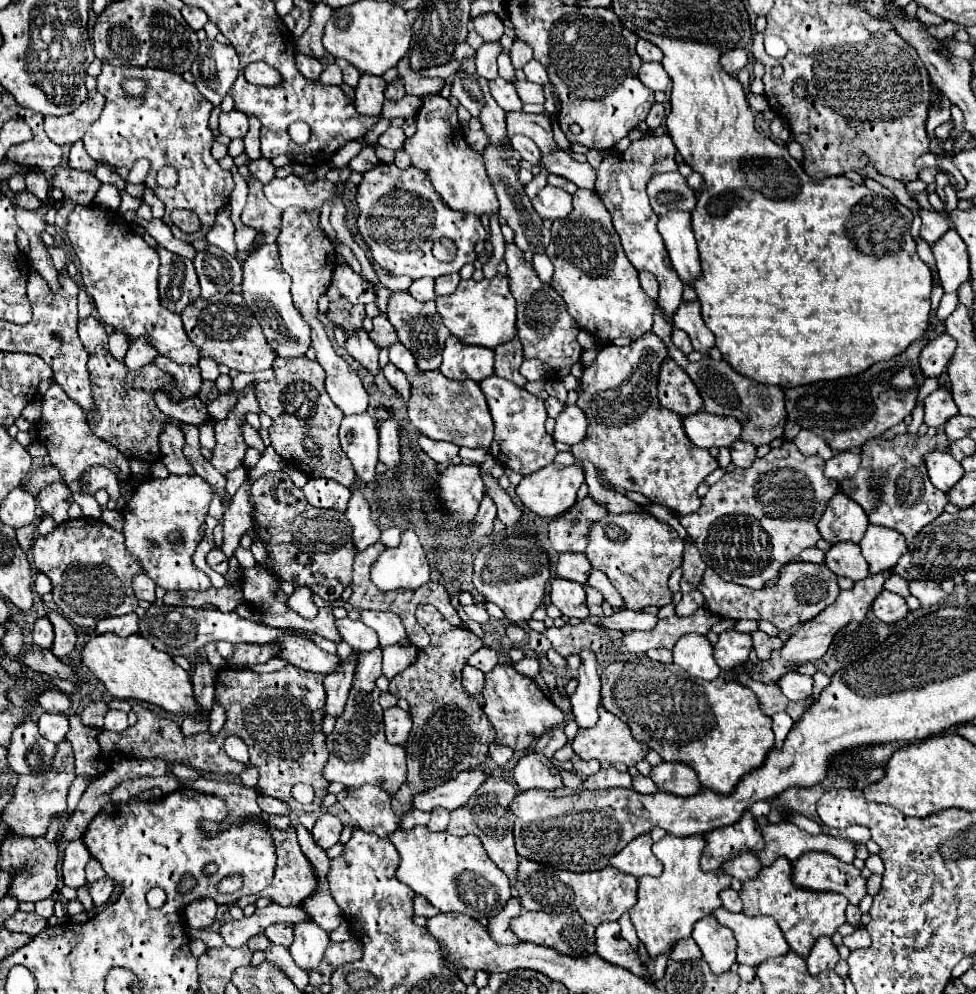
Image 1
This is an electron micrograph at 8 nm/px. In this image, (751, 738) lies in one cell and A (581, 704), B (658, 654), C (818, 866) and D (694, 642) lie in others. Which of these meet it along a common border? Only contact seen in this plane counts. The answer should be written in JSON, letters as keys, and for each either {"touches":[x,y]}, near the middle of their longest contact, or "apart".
{"A":{"touches":[600,686]},"B":{"touches":[656,660]},"C":"apart","D":{"touches":[693,675]}}

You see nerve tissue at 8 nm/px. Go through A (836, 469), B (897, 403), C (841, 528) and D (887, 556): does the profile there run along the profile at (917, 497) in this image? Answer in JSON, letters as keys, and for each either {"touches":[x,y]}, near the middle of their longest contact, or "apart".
{"A":{"touches":[856,470]},"B":{"touches":[868,440]},"C":{"touches":[856,503]},"D":{"touches":[892,529]}}

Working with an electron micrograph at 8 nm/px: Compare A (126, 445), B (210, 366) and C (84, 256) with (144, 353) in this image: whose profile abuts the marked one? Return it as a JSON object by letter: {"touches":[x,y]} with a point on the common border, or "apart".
{"A":{"touches":[138,368]},"B":"apart","C":{"touches":[149,342]}}

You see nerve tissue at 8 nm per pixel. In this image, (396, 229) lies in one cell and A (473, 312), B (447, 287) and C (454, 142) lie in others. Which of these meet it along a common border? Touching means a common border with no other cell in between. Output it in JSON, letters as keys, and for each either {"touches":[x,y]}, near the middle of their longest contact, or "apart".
{"A":{"touches":[423,277]},"B":{"touches":[446,274]},"C":{"touches":[440,195]}}

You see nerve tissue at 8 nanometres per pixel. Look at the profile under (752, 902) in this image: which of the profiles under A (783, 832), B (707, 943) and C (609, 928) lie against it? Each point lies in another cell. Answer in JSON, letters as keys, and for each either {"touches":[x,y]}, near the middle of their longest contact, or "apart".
{"A":{"touches":[776,858]},"B":"apart","C":"apart"}

